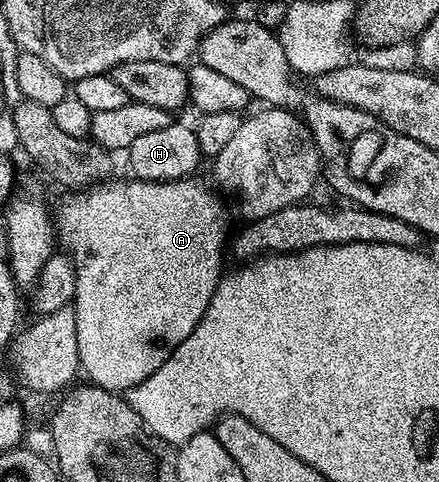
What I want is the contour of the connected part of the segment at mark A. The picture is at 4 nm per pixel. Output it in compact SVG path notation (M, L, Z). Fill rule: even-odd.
M199 177L179 178L173 182L112 182L105 180L97 185L85 189L83 192L68 192L61 200L60 207L54 210L54 234L62 245L63 253L71 258L76 273L76 297L74 309L76 311L76 323L78 324L78 356L82 374L89 383L94 386L101 386L113 392L127 392L133 386L137 386L142 380L146 380L176 350L176 346L202 320L206 308L210 304L210 296L214 296L216 284L222 277L224 266L224 250L226 254L226 243L229 241L228 234L228 210L220 203L221 195L211 185L199 182Z

